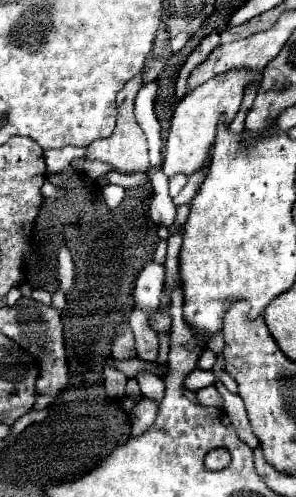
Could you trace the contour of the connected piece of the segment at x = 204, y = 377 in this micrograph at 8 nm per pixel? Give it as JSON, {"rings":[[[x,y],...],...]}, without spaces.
{"rings":[[[193,370],[187,378],[185,378],[185,386],[189,388],[189,390],[193,390],[193,392],[197,392],[197,390],[201,390],[201,388],[207,388],[207,386],[211,386],[215,382],[215,374],[213,372],[207,372],[207,370]]]}

